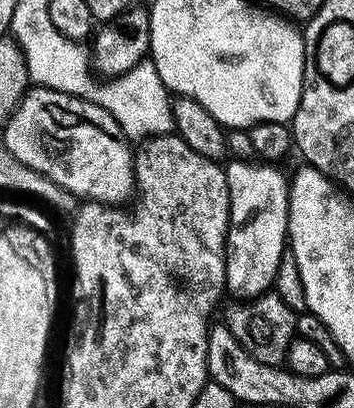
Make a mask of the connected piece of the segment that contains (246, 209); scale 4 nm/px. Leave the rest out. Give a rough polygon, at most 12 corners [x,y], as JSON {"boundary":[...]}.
{"boundary":[[225,163],[226,284],[273,287],[290,188],[274,164]]}

